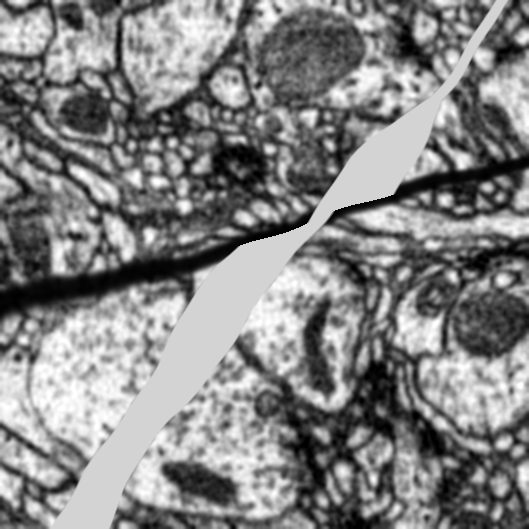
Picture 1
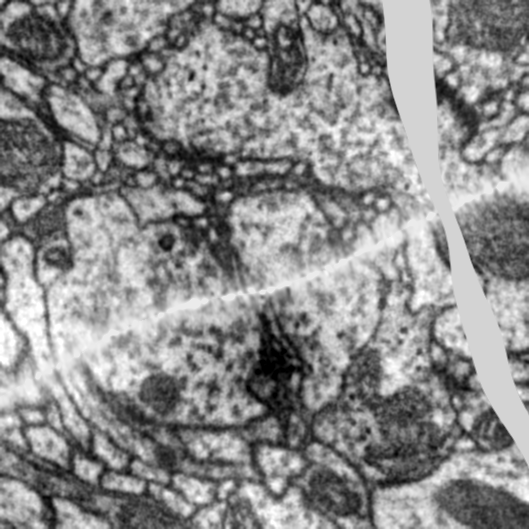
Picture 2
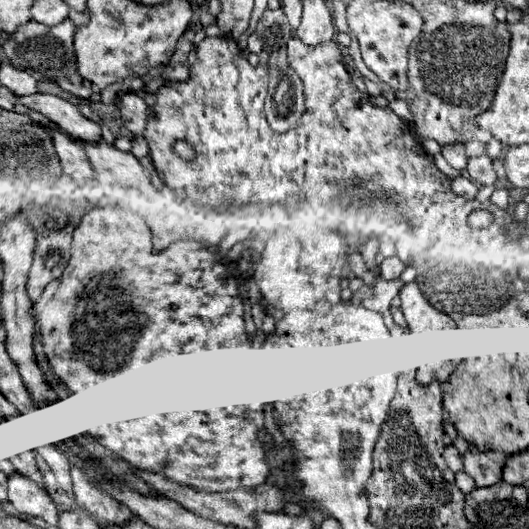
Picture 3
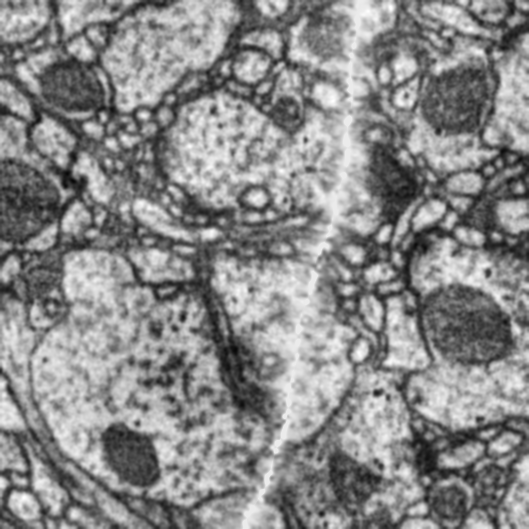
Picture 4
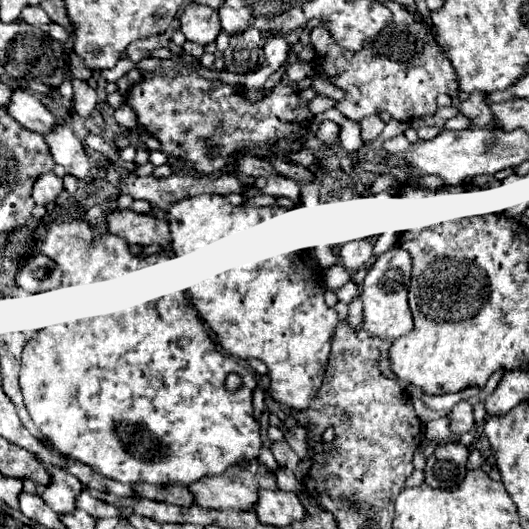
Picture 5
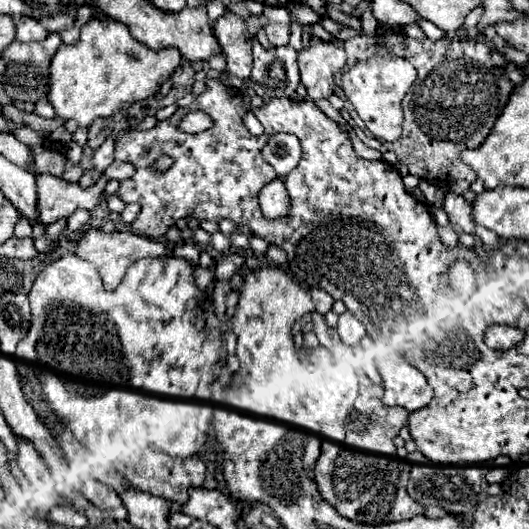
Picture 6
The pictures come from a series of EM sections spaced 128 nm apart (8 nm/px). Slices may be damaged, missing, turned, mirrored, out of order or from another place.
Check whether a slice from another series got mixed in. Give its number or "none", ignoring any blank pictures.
none

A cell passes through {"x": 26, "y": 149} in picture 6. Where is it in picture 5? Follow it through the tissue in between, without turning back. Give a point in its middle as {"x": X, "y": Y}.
{"x": 68, "y": 151}

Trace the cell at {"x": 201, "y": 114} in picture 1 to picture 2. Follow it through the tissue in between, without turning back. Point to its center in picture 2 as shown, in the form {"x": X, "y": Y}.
{"x": 177, "y": 24}

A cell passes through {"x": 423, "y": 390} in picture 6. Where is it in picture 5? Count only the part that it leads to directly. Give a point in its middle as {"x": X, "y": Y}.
{"x": 386, "y": 288}

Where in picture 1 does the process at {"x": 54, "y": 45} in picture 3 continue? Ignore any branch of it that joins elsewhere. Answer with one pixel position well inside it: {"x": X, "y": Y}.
{"x": 73, "y": 108}

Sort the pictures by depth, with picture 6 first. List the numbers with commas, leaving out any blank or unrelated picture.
6, 3, 2, 4, 5, 1

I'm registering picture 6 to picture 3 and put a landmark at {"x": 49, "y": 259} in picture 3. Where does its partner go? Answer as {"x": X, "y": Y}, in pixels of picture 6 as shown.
{"x": 16, "y": 324}

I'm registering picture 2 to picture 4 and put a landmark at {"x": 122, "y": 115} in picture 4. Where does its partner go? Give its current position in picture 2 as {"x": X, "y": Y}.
{"x": 105, "y": 66}

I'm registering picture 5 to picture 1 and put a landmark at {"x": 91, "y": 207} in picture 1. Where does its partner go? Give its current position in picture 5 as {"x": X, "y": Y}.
{"x": 53, "y": 146}

